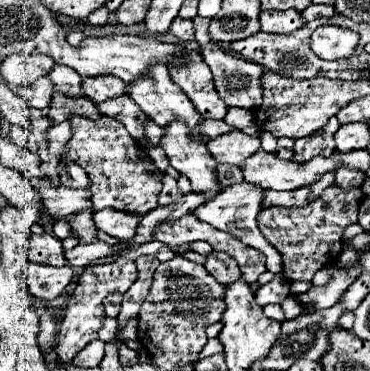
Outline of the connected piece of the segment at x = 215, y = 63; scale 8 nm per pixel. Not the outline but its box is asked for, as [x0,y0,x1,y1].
[193,18,265,110]

